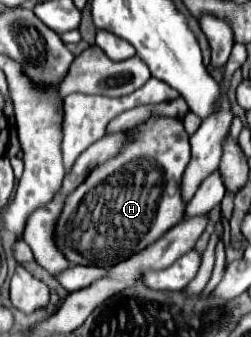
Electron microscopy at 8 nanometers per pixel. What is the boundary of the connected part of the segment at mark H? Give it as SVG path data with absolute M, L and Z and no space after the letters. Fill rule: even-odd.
M151 119L139 127L143 131L143 139L121 151L117 159L111 163L103 163L97 167L85 181L83 187L77 187L75 193L67 197L63 207L63 215L59 217L55 239L59 249L73 265L97 265L103 269L111 269L113 265L121 263L123 259L143 251L147 243L155 243L163 231L171 229L179 219L185 217L185 201L181 195L181 181L185 167L191 161L189 151L189 135L183 129L179 119Z

